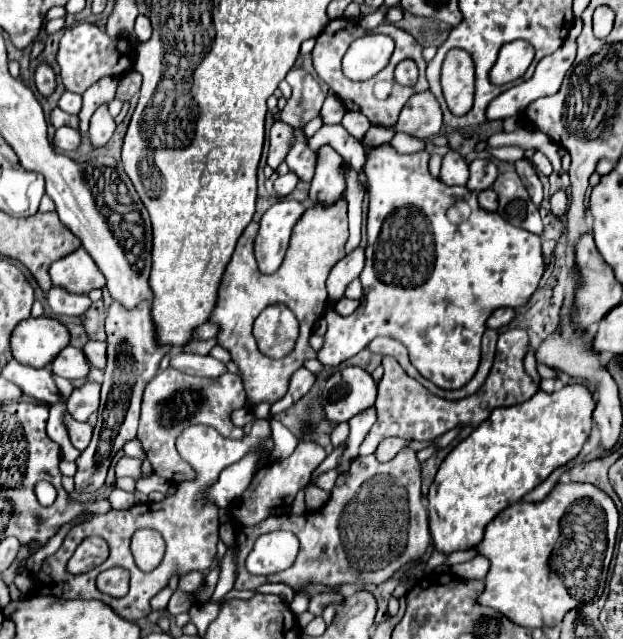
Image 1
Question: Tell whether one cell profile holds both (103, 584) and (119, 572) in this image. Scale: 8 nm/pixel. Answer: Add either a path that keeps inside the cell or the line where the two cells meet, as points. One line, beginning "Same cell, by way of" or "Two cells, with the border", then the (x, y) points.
Same cell, by way of (102, 579)

